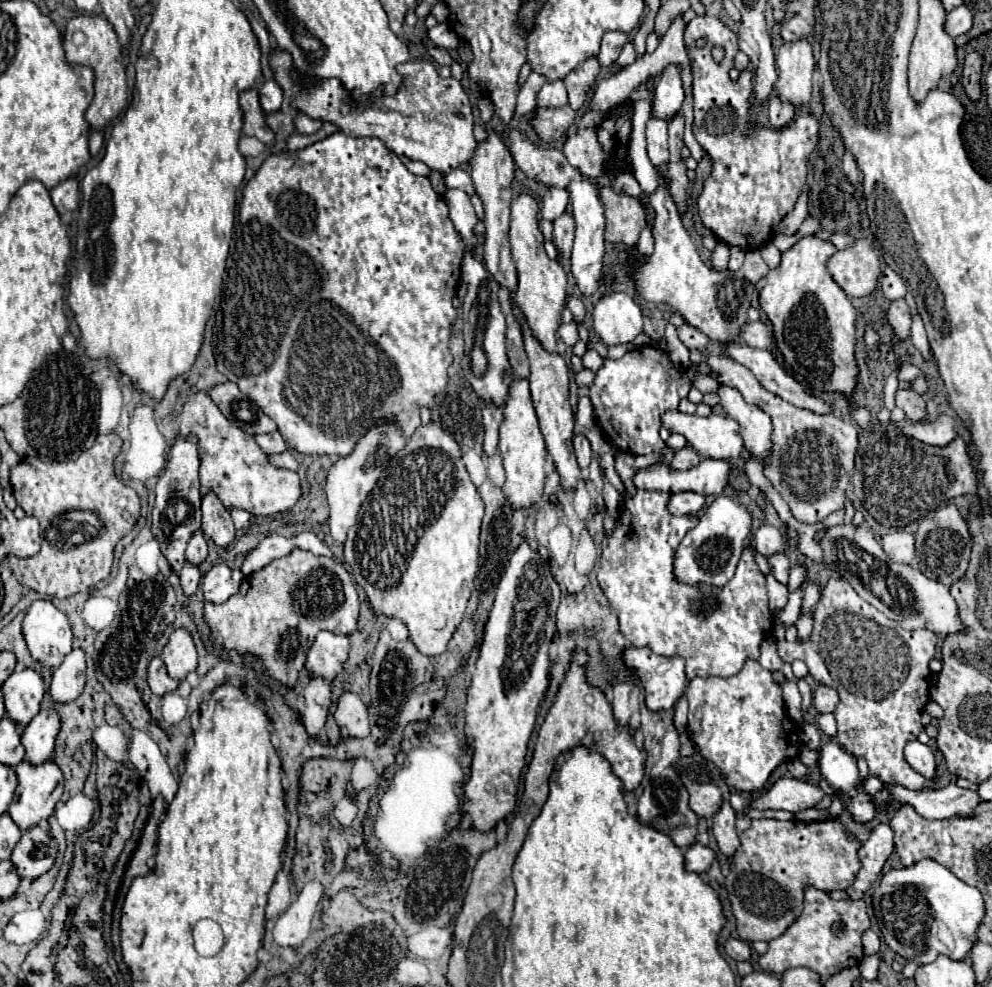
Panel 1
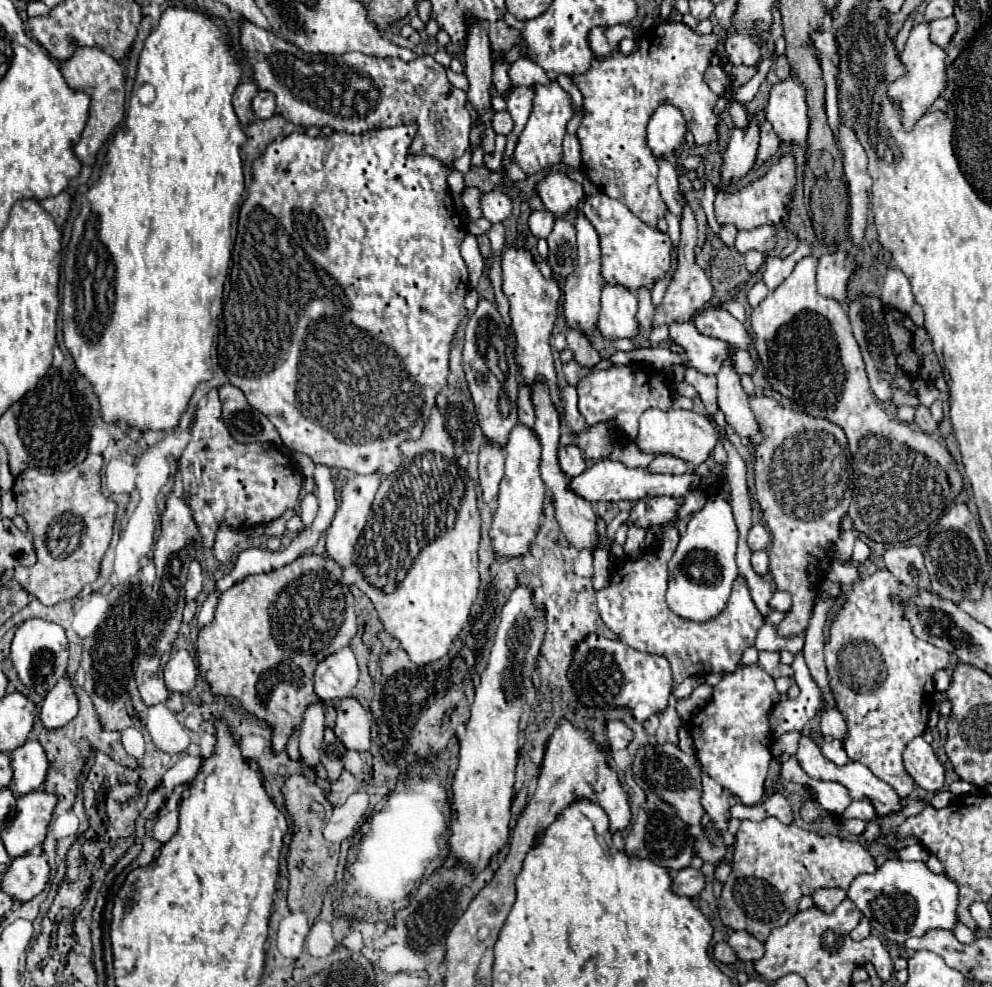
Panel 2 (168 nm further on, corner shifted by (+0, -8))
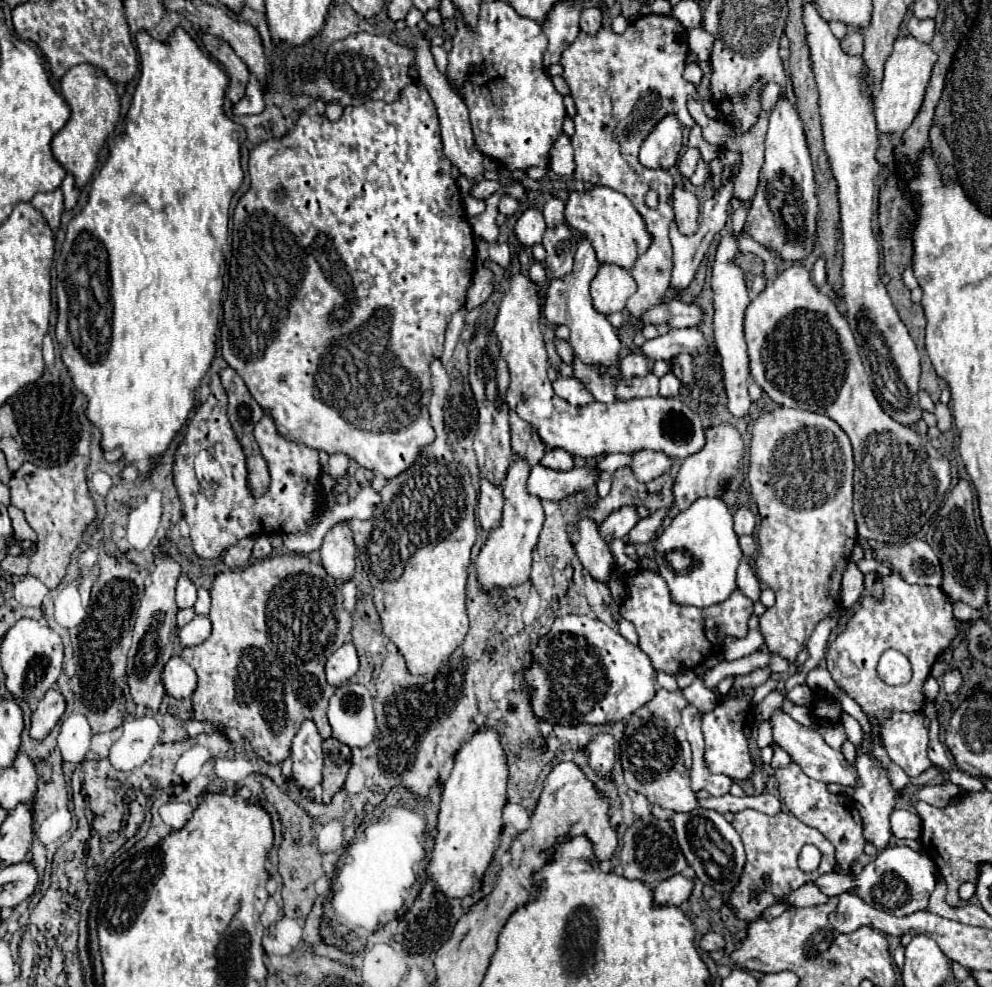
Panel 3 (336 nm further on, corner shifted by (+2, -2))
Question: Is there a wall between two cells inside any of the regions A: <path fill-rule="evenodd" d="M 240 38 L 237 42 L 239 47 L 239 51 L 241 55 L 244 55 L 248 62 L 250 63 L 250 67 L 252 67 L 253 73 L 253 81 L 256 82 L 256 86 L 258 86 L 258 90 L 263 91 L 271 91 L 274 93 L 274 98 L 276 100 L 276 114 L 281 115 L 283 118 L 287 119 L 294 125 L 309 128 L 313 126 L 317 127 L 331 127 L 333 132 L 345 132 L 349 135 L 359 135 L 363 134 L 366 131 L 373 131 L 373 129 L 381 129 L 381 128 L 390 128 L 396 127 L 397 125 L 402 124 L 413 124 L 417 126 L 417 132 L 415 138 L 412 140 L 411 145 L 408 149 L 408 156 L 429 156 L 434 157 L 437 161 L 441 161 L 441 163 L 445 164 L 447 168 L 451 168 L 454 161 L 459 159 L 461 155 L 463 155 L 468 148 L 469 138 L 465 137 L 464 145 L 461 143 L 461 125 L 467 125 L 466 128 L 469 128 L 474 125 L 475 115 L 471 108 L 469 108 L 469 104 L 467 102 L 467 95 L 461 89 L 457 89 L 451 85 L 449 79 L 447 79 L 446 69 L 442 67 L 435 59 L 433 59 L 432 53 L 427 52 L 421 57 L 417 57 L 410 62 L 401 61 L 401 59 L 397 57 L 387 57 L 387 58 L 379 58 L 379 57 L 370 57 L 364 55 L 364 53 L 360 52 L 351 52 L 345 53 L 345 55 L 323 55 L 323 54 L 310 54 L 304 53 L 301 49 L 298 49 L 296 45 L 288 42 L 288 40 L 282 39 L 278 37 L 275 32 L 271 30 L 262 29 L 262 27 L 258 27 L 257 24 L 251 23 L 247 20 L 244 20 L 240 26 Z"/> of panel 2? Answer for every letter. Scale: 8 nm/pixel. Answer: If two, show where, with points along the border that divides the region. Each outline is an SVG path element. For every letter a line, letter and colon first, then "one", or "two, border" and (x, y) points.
A: one

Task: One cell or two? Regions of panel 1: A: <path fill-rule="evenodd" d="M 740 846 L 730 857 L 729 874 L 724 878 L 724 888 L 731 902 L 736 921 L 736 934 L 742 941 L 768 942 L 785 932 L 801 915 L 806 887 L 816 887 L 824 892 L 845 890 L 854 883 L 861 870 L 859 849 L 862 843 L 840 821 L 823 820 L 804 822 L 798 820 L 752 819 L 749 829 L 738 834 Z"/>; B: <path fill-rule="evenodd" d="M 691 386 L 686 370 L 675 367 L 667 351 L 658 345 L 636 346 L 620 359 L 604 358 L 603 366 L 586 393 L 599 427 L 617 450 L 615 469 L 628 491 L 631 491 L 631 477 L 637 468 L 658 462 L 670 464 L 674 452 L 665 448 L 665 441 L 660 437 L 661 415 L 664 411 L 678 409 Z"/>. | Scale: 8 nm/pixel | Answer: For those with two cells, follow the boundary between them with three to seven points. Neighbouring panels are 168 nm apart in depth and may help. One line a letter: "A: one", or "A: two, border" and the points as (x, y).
A: one
B: two, border (617, 451), (628, 451), (634, 454), (657, 451), (661, 455), (662, 461)

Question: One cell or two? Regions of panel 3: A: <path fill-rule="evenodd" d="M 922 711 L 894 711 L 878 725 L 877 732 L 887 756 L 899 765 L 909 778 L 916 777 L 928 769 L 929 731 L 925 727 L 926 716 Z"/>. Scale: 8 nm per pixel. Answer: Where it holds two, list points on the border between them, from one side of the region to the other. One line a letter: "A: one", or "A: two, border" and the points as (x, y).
A: one

